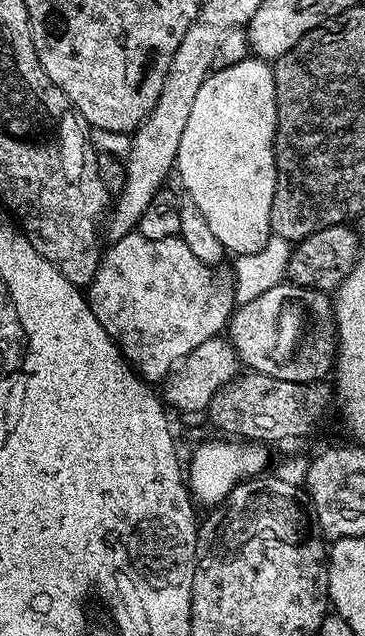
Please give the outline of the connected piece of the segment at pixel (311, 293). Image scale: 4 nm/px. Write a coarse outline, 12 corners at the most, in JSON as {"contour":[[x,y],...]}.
{"contour":[[290,281],[236,306],[248,372],[313,383],[337,354],[332,296]]}

